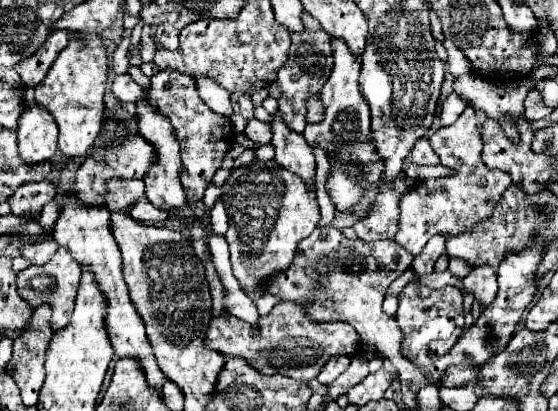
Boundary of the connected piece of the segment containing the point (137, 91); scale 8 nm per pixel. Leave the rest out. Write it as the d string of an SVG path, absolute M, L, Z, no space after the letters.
M129 75L115 77L111 89L113 89L113 95L123 103L137 103L137 101L145 99L145 95L147 95L145 87L137 85Z

